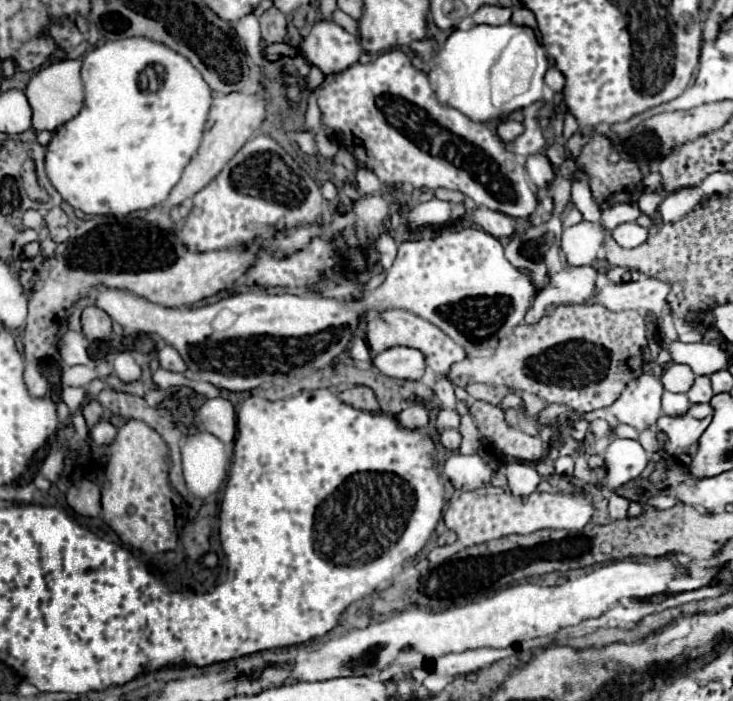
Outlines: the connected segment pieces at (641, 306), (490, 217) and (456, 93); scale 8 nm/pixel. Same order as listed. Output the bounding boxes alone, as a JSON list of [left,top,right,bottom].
[[598,277,670,313],[472,207,514,239],[428,23,550,123]]

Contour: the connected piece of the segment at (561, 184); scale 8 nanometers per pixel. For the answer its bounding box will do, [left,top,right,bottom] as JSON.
[504,177,598,323]

